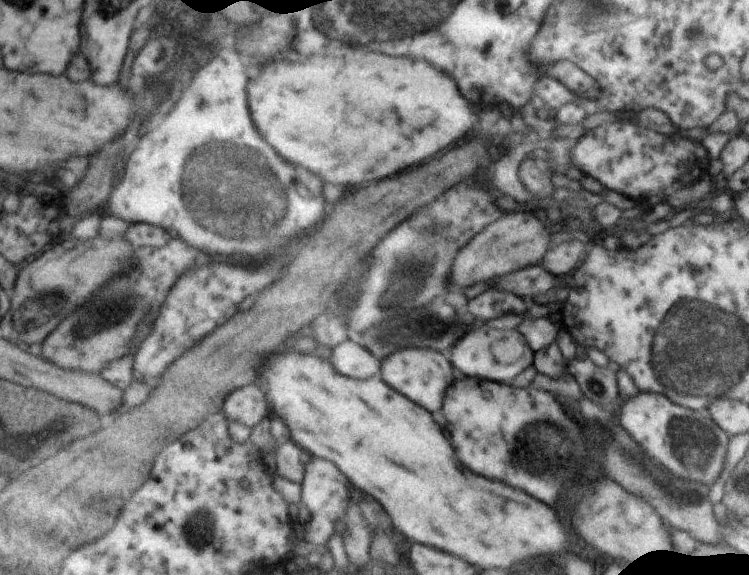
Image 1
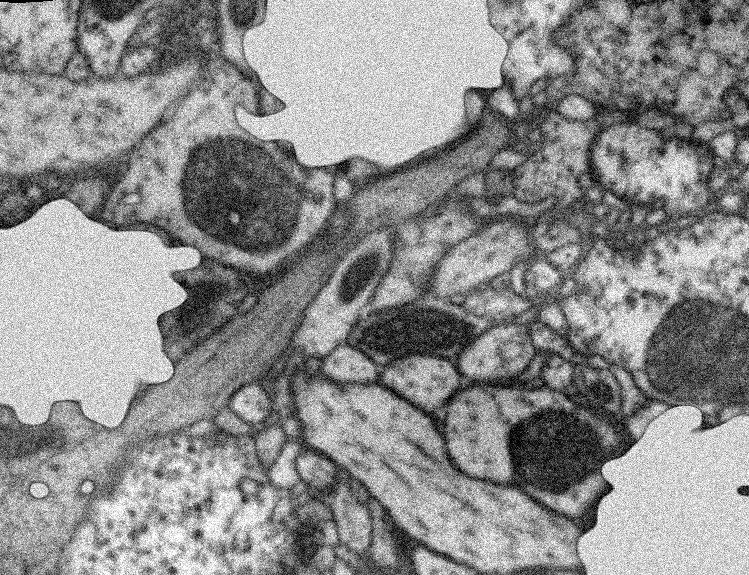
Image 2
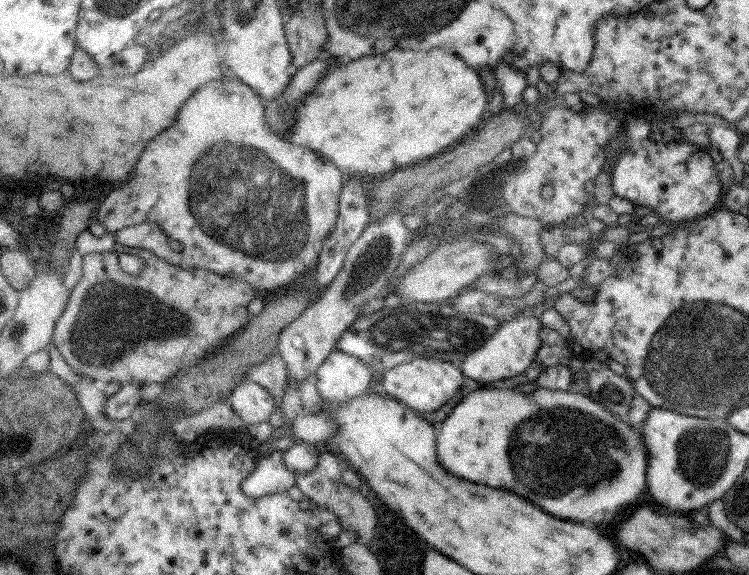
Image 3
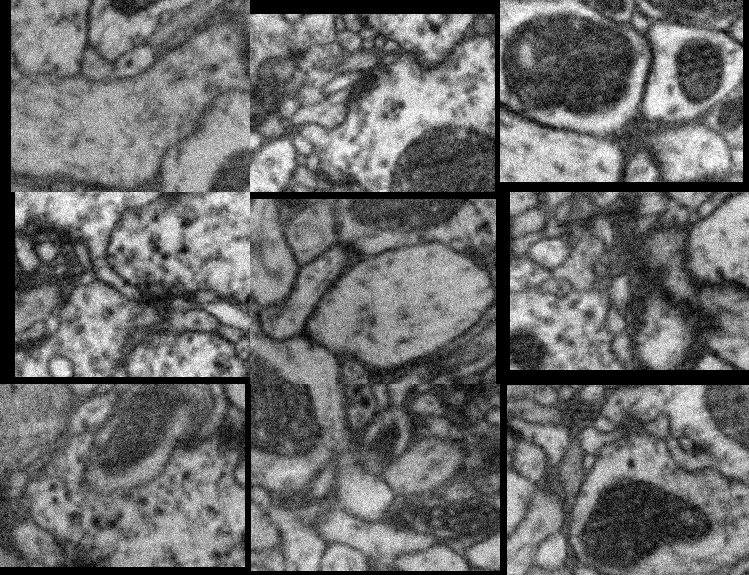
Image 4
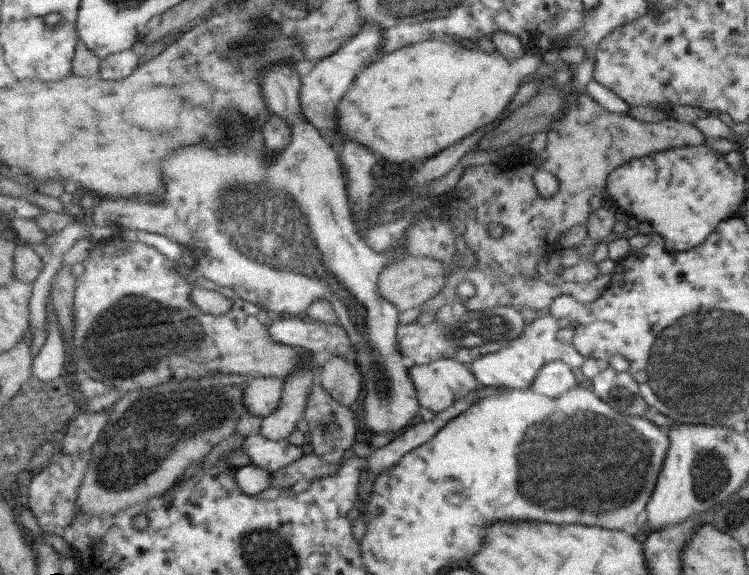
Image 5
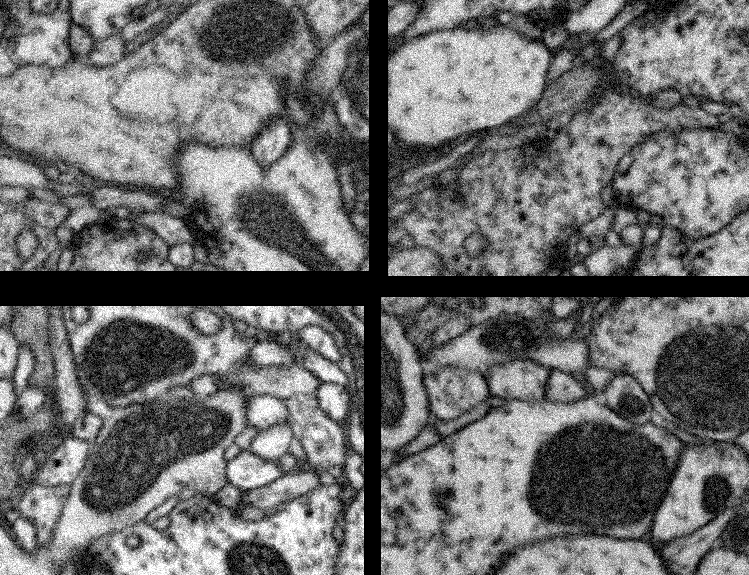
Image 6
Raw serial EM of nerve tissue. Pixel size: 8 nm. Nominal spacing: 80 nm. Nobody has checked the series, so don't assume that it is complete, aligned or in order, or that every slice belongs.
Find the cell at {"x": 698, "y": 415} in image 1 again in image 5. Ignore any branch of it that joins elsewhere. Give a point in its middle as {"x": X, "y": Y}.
{"x": 705, "y": 463}

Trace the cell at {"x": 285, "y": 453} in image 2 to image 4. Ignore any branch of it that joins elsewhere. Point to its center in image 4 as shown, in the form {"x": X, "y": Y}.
{"x": 522, "y": 274}

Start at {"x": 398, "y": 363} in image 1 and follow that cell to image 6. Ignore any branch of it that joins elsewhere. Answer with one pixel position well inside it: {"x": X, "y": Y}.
{"x": 453, "y": 391}

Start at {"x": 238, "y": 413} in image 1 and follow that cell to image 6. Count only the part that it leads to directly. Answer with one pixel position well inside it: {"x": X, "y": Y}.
{"x": 265, "y": 412}

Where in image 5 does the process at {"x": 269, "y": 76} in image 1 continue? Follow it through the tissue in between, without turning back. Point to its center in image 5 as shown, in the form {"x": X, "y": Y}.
{"x": 411, "y": 104}

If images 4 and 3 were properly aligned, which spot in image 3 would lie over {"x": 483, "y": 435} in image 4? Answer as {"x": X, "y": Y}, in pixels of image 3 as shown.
{"x": 482, "y": 248}

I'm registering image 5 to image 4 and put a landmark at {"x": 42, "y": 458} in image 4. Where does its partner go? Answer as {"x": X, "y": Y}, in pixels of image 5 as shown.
{"x": 47, "y": 466}

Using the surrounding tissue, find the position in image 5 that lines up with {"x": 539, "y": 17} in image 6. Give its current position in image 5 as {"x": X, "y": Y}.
{"x": 526, "y": 29}

